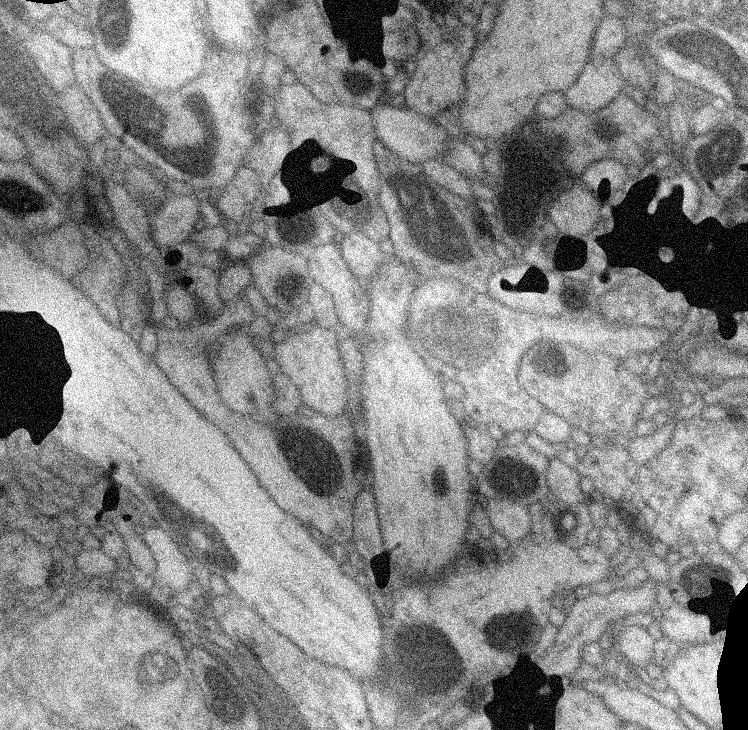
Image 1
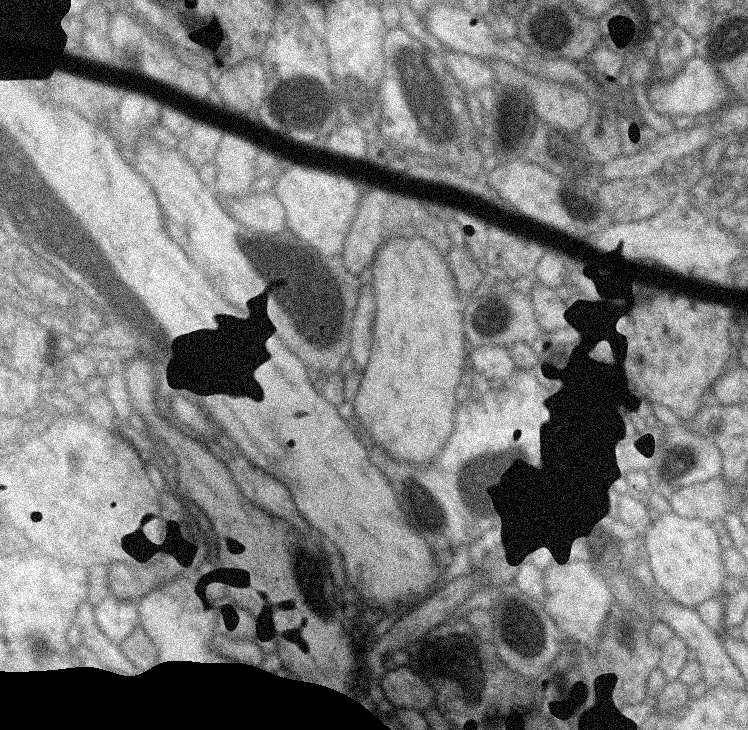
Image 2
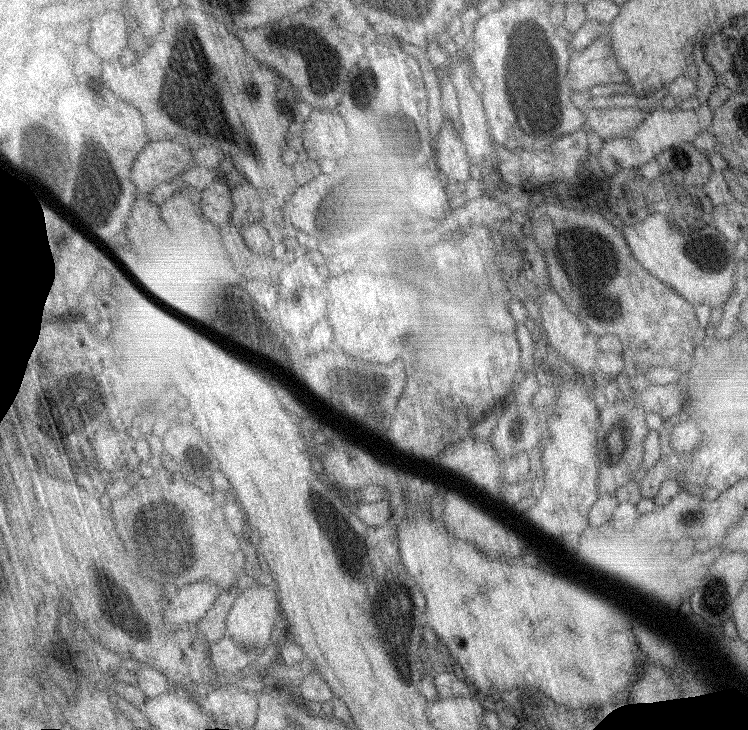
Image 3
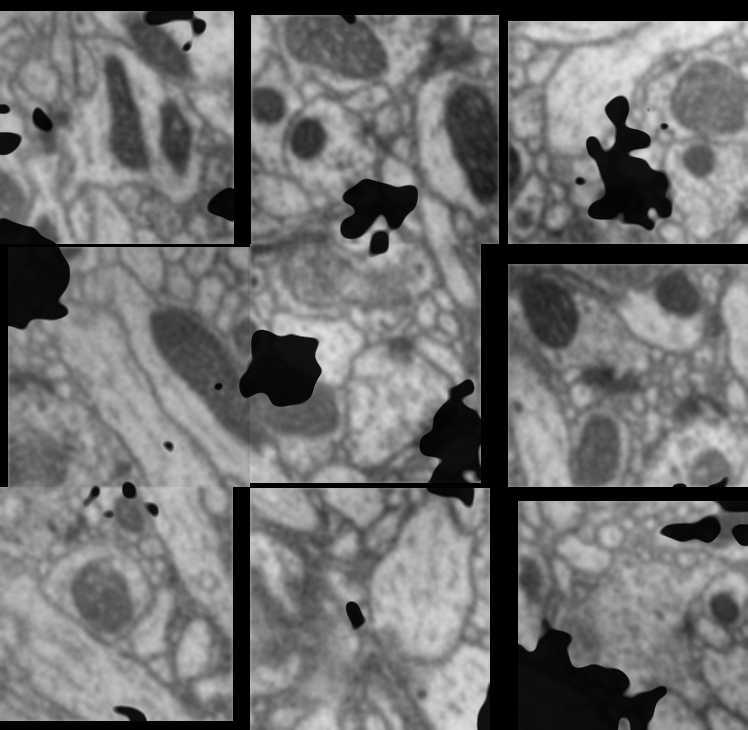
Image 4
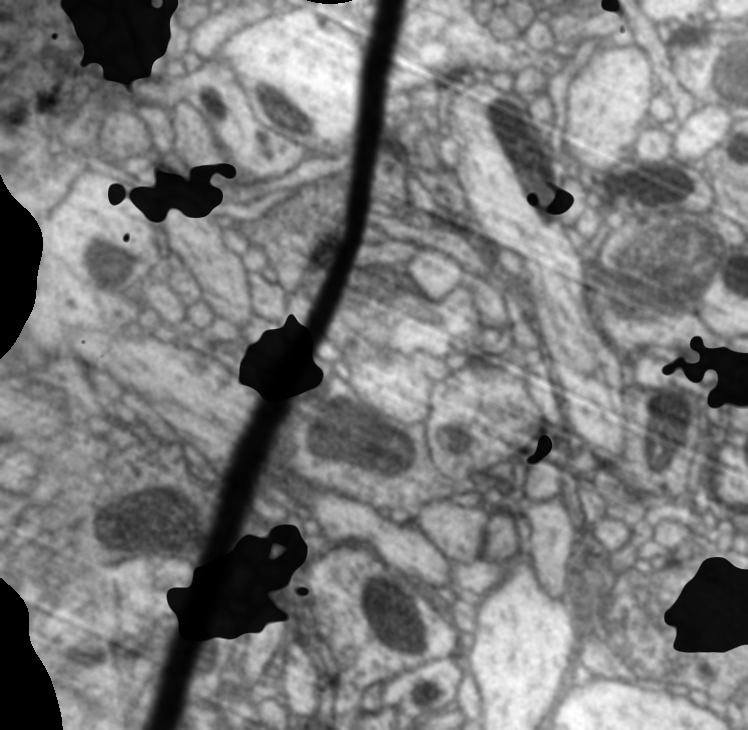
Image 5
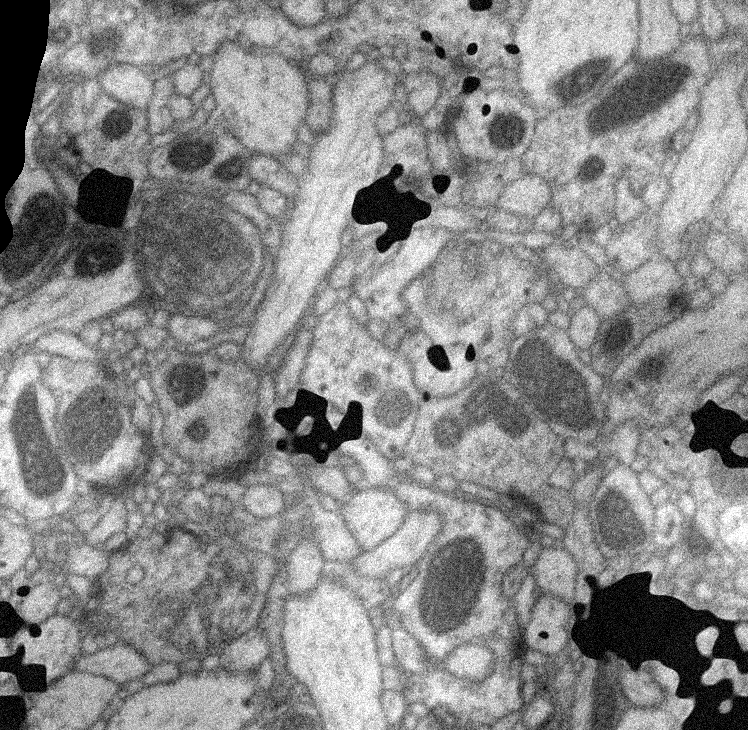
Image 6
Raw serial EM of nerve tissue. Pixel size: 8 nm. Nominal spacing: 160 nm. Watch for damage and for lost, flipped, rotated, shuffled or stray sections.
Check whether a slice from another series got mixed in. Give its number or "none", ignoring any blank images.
none

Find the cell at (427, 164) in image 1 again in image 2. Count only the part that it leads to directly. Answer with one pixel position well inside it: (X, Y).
(472, 73)

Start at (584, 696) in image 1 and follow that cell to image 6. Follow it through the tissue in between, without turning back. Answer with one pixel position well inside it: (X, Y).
(74, 702)

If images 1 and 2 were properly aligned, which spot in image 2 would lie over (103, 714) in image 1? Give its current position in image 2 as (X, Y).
(71, 543)

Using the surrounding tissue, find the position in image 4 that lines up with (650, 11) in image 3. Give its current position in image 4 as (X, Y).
(590, 53)

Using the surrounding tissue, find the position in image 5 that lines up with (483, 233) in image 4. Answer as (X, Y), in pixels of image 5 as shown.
(534, 235)

